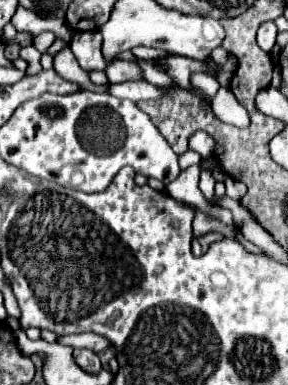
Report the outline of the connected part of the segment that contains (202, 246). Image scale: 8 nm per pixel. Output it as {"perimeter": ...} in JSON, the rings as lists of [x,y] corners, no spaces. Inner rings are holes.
{"perimeter":[[[209,232],[209,234],[205,234],[203,238],[197,238],[197,240],[193,240],[193,255],[201,256],[205,254],[211,246],[212,243],[216,242],[216,239],[223,238],[222,234],[217,234],[215,232]]]}

